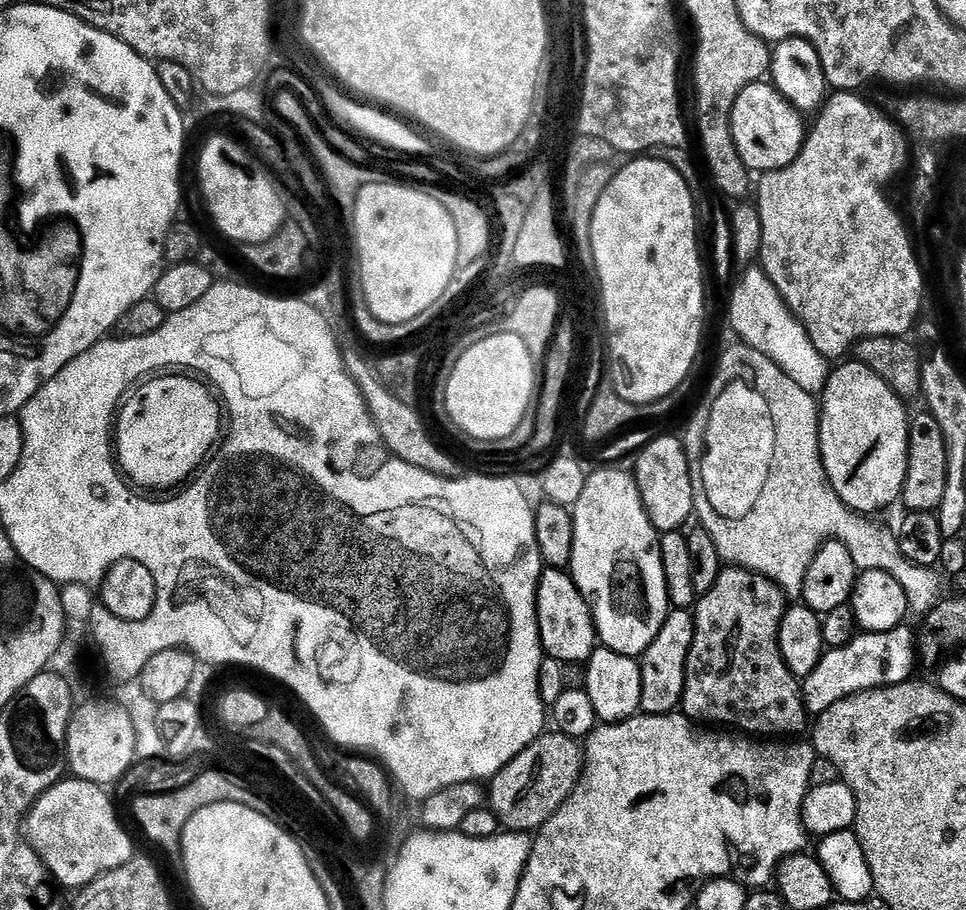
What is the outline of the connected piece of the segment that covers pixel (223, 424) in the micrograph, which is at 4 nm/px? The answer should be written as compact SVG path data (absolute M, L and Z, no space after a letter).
M178 362L148 368L148 371L136 373L132 380L127 381L121 388L111 419L112 461L121 487L140 496L158 496L168 488L168 484L180 480L186 472L190 486L194 476L204 470L198 468L198 462L212 462L216 456L216 436L228 430L234 422L232 406L224 394L224 388L220 388L208 372Z

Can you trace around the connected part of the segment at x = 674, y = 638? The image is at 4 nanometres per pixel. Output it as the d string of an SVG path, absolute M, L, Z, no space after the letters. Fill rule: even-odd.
M688 610L669 611L666 622L654 638L654 642L639 657L638 663L642 674L641 709L653 716L667 716L681 707L684 699L684 679L686 678L686 662L692 649L692 639L696 622L693 613Z

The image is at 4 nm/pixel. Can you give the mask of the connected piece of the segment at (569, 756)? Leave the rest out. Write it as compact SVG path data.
M548 730L535 737L527 748L523 748L504 767L508 772L508 790L536 790L534 807L537 830L543 828L544 823L560 809L560 805L565 804L572 796L572 790L580 781L585 763L585 753L577 741L563 736L561 732Z

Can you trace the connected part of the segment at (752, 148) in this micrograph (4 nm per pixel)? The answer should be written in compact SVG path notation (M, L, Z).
M761 82L744 87L734 102L732 133L734 146L738 146L738 154L749 173L783 173L791 169L800 157L806 139L806 127L800 120L803 120L801 113L771 83Z

